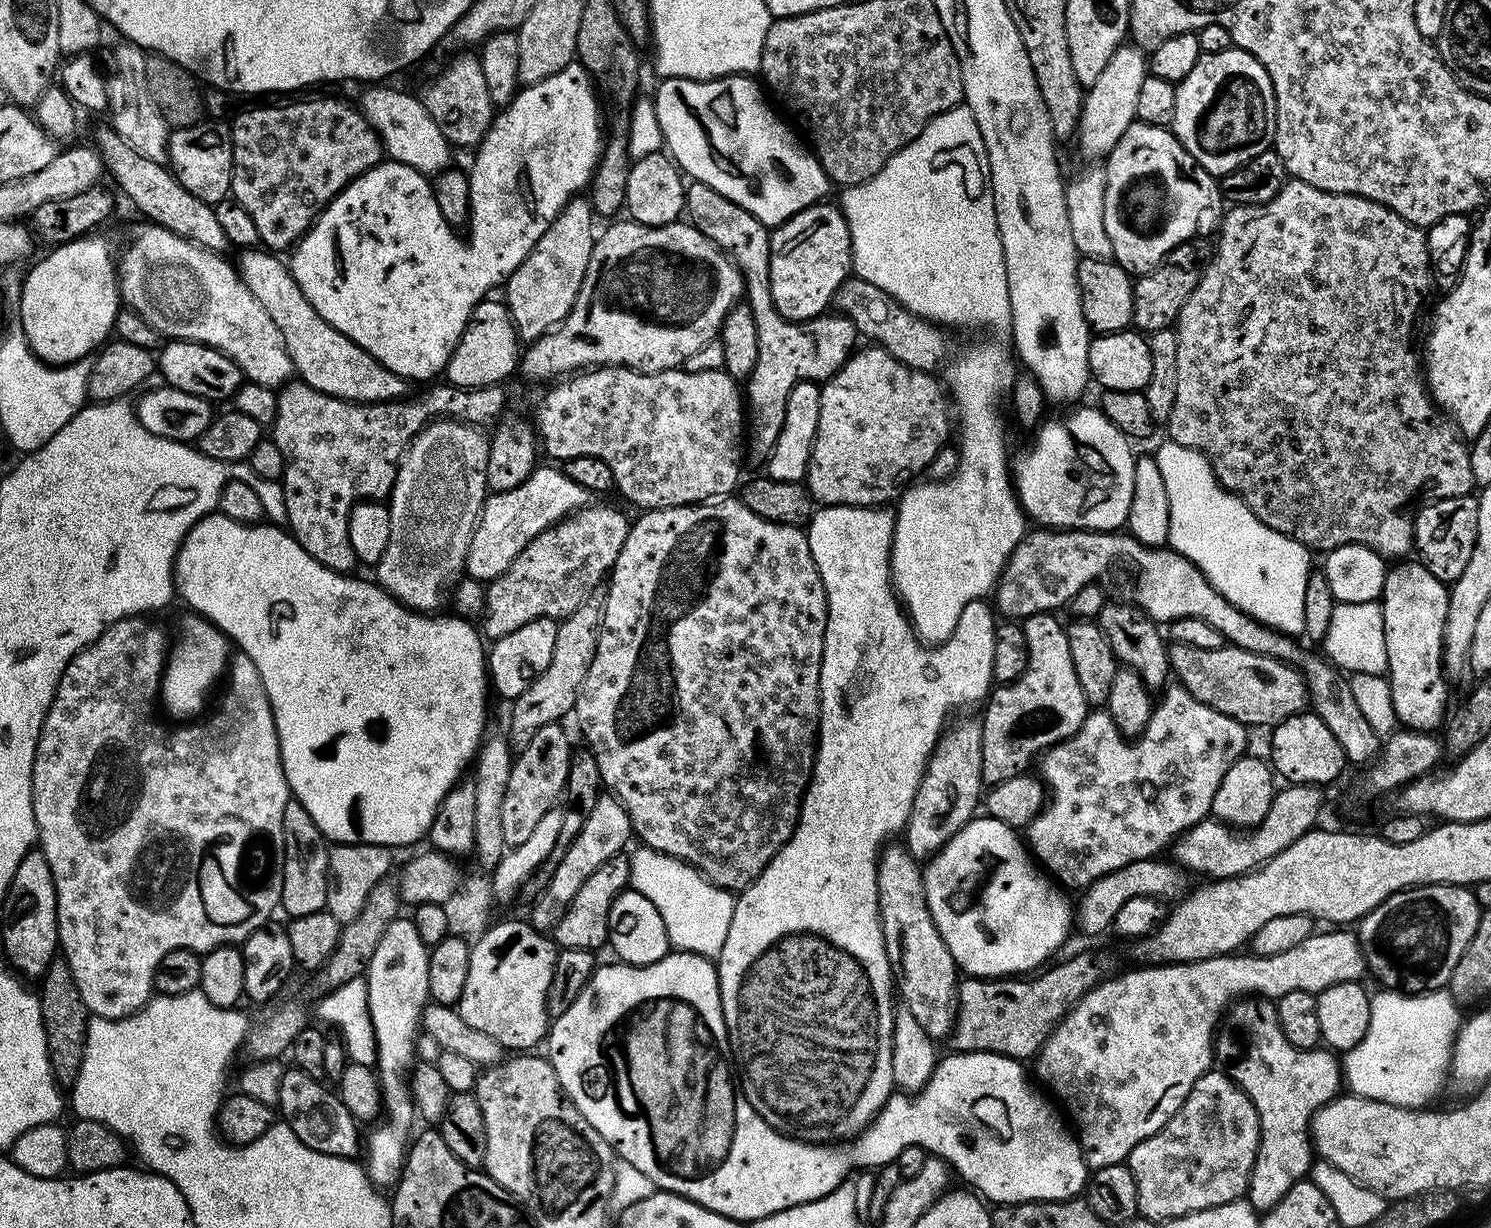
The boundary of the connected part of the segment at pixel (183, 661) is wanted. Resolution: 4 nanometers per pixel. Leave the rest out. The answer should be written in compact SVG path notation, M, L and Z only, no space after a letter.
M188 614L188 617L181 622L180 641L177 642L173 652L171 649L160 688L163 707L164 704L168 707L170 715L196 718L205 711L204 703L208 700L208 691L219 680L221 683L229 667L228 647L230 648L228 637L215 624L208 623L203 616Z

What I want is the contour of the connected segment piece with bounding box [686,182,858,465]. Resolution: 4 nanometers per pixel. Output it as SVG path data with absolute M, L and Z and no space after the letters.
M689 183L686 188L686 216L687 219L703 234L710 238L710 242L727 254L736 267L744 275L744 291L748 309L754 314L754 326L758 326L758 362L756 369L746 381L746 456L750 461L763 465L769 452L772 451L774 442L778 438L778 430L782 430L782 418L786 414L786 398L790 390L803 380L823 382L843 366L849 358L850 350L857 347L858 333L856 327L845 316L839 314L825 314L816 316L813 320L783 320L774 306L774 298L770 294L770 242L768 241L769 229L754 214L742 210L730 198L718 194L705 184Z

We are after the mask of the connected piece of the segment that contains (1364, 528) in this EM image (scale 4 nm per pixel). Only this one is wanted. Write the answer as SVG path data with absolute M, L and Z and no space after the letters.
M1295 178L1285 182L1270 202L1237 204L1227 210L1220 224L1216 257L1202 268L1194 294L1186 298L1186 306L1182 306L1174 325L1178 338L1178 394L1166 425L1167 439L1208 457L1221 488L1235 492L1266 526L1305 544L1309 550L1327 554L1338 546L1365 544L1385 558L1407 557L1407 552L1411 553L1414 548L1414 520L1404 511L1415 502L1419 492L1429 492L1432 500L1471 496L1474 492L1469 445L1457 432L1455 424L1432 403L1422 379L1418 352L1416 356L1412 349L1412 327L1416 324L1420 303L1428 287L1434 284L1425 229L1406 222L1406 218L1394 214L1394 210L1384 204L1361 196L1318 190Z

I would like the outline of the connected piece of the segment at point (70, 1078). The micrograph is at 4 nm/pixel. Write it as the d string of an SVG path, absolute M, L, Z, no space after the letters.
M63 958L53 960L52 965L44 971L39 984L40 1013L44 1023L44 1037L48 1043L49 1064L56 1083L60 1086L71 1086L75 1084L82 1070L90 1013L82 1002L82 994L74 982L74 974L67 960Z

